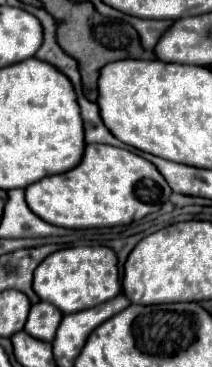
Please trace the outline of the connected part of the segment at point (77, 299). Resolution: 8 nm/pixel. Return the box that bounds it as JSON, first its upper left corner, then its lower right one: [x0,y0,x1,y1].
[34,247,120,315]

